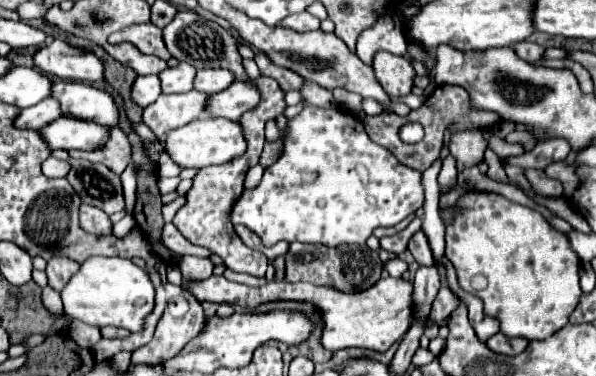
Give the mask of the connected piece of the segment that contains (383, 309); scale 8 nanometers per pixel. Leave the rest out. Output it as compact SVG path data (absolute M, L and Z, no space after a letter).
M208 277L200 283L188 283L190 293L202 303L228 303L238 305L242 309L256 309L258 305L272 303L272 301L298 301L298 303L310 303L322 317L324 329L322 329L322 347L328 351L336 351L342 347L364 347L374 351L386 351L394 341L402 339L406 333L406 327L412 323L412 309L410 309L410 293L412 283L402 279L380 279L376 285L362 293L340 293L330 287L318 287L310 283L286 283L286 281L270 281L264 287L248 287L240 283L226 281L224 277Z

